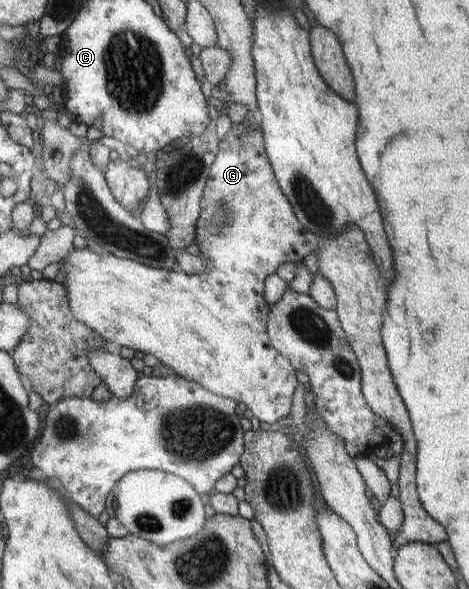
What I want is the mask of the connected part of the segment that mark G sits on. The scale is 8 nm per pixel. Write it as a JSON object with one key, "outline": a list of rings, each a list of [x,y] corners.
{"outline":[[[232,123],[228,132],[218,140],[218,149],[209,167],[199,206],[199,218],[196,220],[193,243],[208,255],[206,271],[203,274],[185,275],[169,273],[151,266],[143,266],[143,264],[139,264],[134,260],[117,258],[111,253],[100,249],[93,250],[89,249],[89,247],[82,249],[72,248],[72,251],[62,258],[62,262],[65,262],[63,262],[56,275],[56,278],[65,287],[69,312],[71,312],[75,320],[91,328],[91,331],[101,336],[103,340],[115,342],[120,347],[143,354],[151,354],[151,356],[155,356],[158,363],[171,369],[178,377],[200,384],[203,388],[207,388],[211,394],[225,396],[225,398],[231,399],[236,403],[243,402],[253,418],[257,418],[264,427],[273,424],[273,422],[282,423],[288,420],[289,410],[291,410],[291,396],[293,396],[293,390],[297,386],[297,379],[295,379],[295,370],[291,367],[291,364],[269,343],[265,326],[270,310],[266,308],[266,302],[264,301],[264,280],[266,276],[275,272],[279,265],[301,261],[306,254],[318,248],[320,241],[314,234],[305,230],[303,225],[299,224],[299,221],[295,218],[291,205],[275,180],[272,168],[266,157],[262,132],[259,129],[248,131],[243,123]]]}

